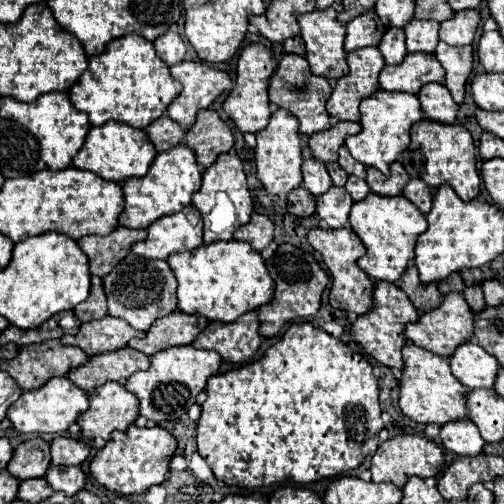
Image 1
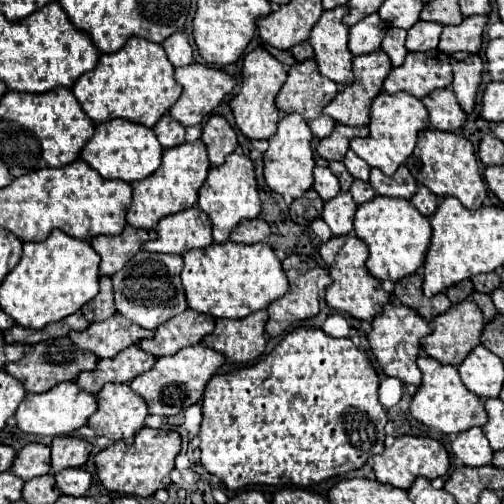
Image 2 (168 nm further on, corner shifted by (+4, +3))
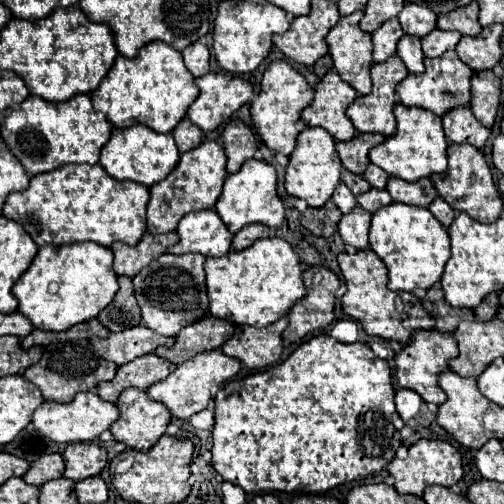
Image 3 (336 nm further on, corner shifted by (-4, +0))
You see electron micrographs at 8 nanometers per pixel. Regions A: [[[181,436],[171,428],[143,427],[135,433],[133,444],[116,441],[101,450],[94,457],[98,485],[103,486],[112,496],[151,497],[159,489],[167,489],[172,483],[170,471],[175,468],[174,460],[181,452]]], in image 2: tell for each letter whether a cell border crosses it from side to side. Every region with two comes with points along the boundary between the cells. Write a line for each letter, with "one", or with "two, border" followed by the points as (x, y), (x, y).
A: one

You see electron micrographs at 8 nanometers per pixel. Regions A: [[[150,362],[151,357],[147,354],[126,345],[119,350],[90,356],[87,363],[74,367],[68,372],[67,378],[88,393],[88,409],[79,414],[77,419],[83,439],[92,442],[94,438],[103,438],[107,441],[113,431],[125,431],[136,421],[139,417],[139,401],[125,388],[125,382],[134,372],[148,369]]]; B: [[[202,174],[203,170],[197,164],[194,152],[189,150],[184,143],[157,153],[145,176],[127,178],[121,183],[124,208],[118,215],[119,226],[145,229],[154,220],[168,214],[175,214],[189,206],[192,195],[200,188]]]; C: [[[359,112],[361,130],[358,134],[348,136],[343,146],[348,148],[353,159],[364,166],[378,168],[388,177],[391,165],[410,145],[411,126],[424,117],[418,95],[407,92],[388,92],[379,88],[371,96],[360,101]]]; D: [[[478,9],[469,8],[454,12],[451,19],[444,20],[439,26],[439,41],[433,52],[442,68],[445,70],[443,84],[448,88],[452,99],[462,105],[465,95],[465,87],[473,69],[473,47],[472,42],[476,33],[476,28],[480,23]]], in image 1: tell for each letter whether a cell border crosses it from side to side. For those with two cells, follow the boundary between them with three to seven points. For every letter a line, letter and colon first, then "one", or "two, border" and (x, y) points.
A: two, border (124, 384), (108, 380), (88, 393)
B: one
C: one
D: two, border (439, 41), (441, 40), (451, 45), (470, 45)

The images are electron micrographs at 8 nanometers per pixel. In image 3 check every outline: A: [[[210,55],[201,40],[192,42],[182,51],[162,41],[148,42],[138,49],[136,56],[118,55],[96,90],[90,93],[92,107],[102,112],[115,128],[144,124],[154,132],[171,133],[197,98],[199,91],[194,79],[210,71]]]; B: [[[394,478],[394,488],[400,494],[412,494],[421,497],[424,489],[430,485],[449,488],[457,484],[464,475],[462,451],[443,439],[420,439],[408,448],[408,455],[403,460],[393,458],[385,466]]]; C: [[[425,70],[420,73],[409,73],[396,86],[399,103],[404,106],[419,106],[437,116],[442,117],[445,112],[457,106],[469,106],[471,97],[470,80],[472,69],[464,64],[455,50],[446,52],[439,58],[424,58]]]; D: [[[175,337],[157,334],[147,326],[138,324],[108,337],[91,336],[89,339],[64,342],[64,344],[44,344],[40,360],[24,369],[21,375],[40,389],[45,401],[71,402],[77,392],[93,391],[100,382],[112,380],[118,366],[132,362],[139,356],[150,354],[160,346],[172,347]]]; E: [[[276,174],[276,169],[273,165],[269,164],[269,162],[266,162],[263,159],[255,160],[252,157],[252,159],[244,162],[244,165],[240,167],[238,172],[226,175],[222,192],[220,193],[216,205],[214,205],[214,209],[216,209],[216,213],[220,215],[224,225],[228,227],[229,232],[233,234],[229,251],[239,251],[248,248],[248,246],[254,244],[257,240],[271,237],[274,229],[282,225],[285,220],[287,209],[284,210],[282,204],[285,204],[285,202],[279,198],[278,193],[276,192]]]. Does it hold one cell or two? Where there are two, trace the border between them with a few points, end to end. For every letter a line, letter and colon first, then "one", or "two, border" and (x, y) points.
A: two, border (181, 51), (184, 66), (194, 77)
B: one
C: one
D: two, border (89, 339), (91, 347), (101, 357), (112, 361), (117, 366)
E: two, border (272, 231), (264, 223), (257, 222), (247, 223), (233, 234)

